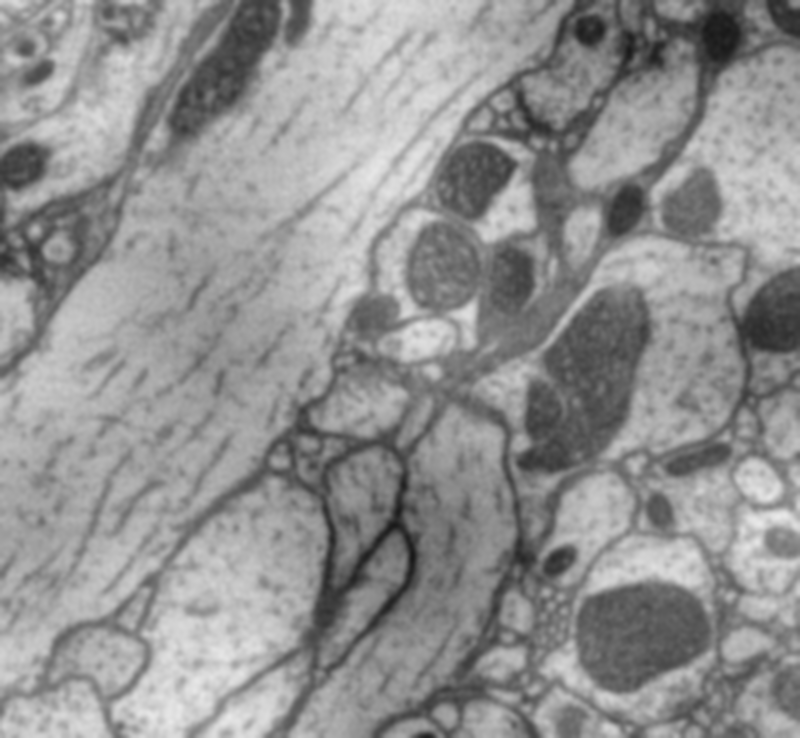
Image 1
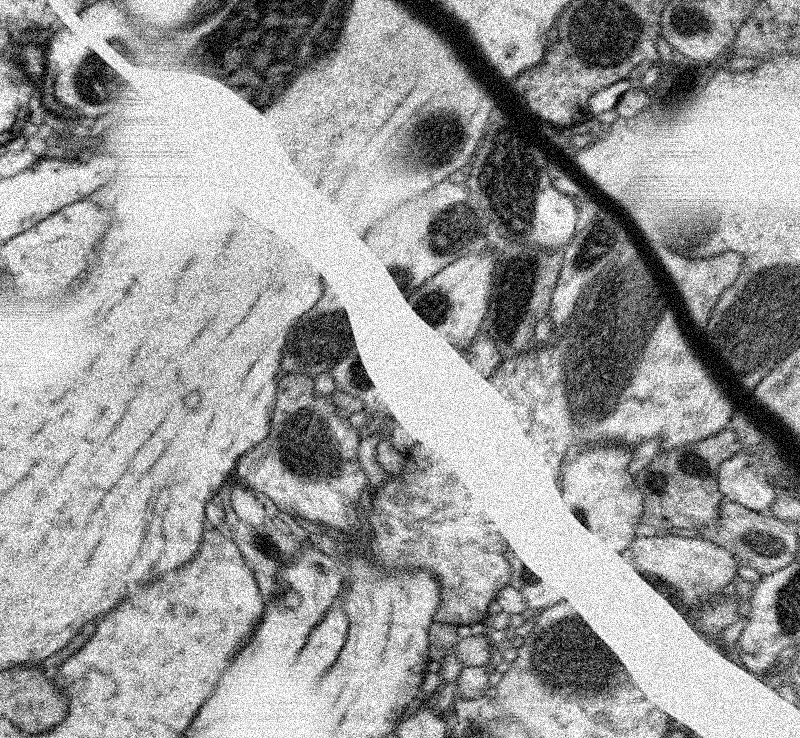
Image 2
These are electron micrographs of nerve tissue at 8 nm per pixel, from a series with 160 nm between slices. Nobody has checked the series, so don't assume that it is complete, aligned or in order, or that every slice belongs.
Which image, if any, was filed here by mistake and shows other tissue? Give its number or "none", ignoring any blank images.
none

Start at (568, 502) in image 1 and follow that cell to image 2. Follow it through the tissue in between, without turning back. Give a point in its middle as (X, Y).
(601, 503)

